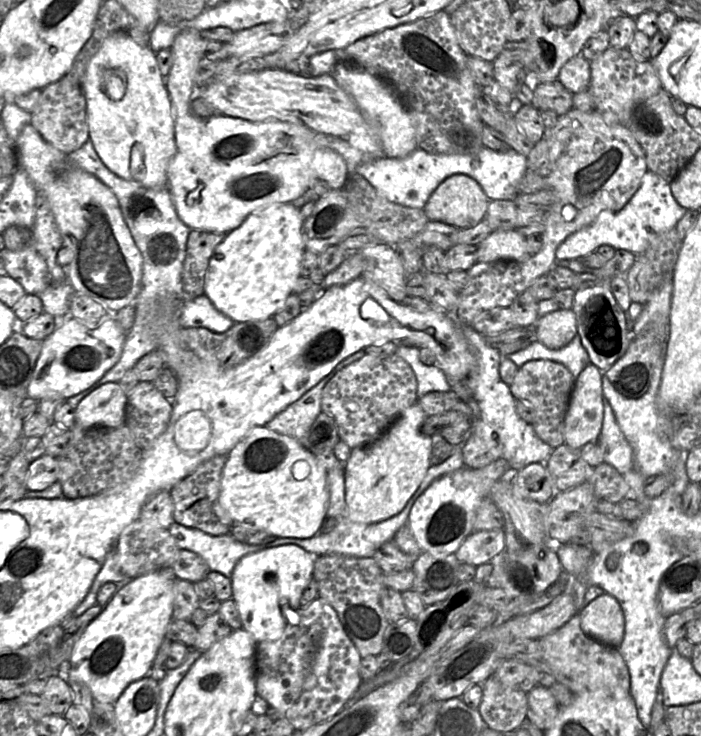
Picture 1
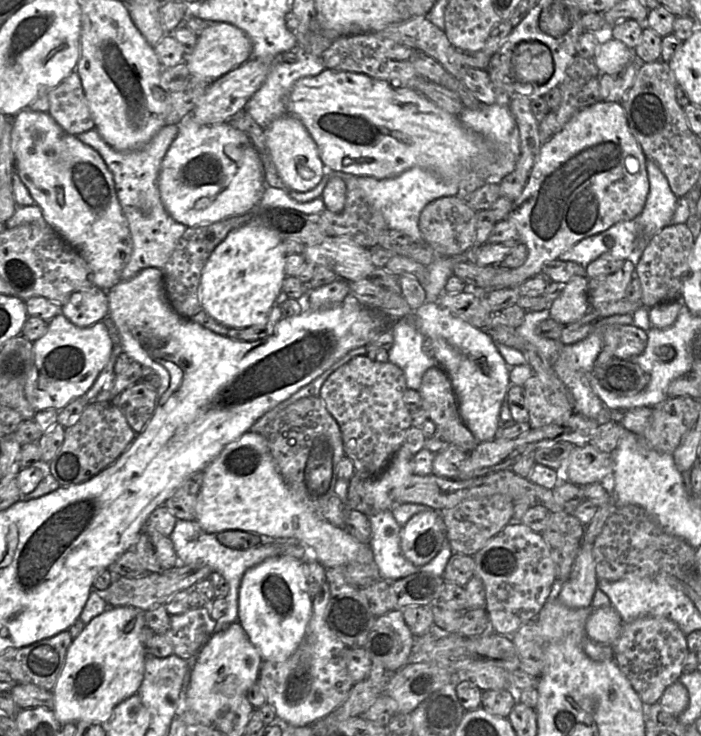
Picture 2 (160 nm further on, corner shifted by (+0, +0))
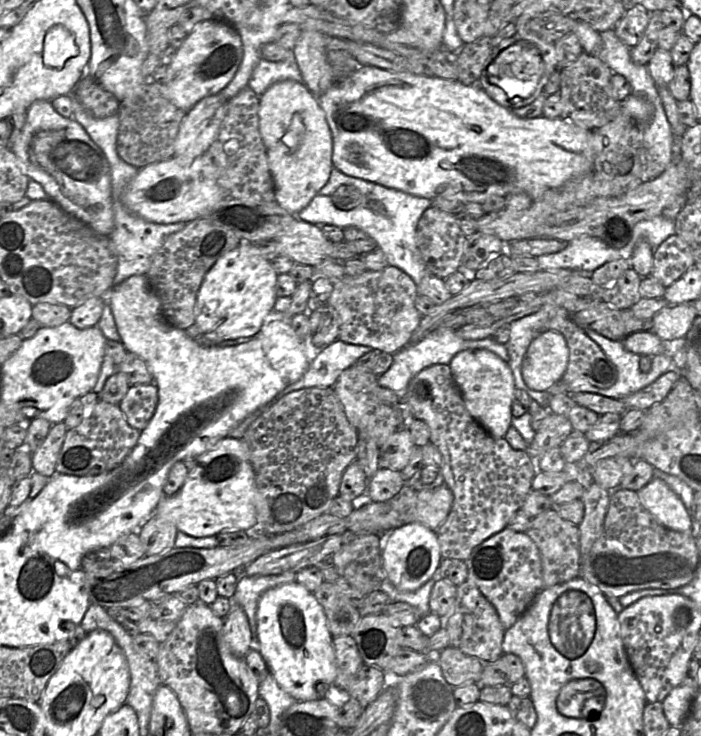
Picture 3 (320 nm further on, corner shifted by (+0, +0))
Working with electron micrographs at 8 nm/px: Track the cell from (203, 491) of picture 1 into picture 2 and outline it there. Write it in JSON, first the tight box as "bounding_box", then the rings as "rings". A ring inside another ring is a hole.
{"bounding_box":[165,472,203,521],"rings":[[[203,472],[188,477],[165,501],[165,506],[179,520],[196,521],[196,506],[202,487]]]}

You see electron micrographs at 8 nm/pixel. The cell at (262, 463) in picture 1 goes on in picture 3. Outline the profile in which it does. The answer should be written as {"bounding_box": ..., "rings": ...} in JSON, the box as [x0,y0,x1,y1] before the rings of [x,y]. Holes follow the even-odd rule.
{"bounding_box":[155,437,257,538],"rings":[[[226,437],[196,457],[196,466],[174,496],[162,496],[155,515],[173,523],[178,531],[203,538],[227,531],[254,531],[257,524],[255,475],[243,439]]]}

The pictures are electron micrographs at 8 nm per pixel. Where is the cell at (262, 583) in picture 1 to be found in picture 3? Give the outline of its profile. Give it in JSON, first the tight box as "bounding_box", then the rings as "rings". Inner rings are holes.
{"bounding_box":[256,582,337,701],"rings":[[[298,582],[272,588],[260,597],[256,619],[259,652],[276,682],[297,701],[319,699],[317,685],[322,682],[333,685],[337,667],[333,638],[328,628],[327,618],[313,593]]]}

